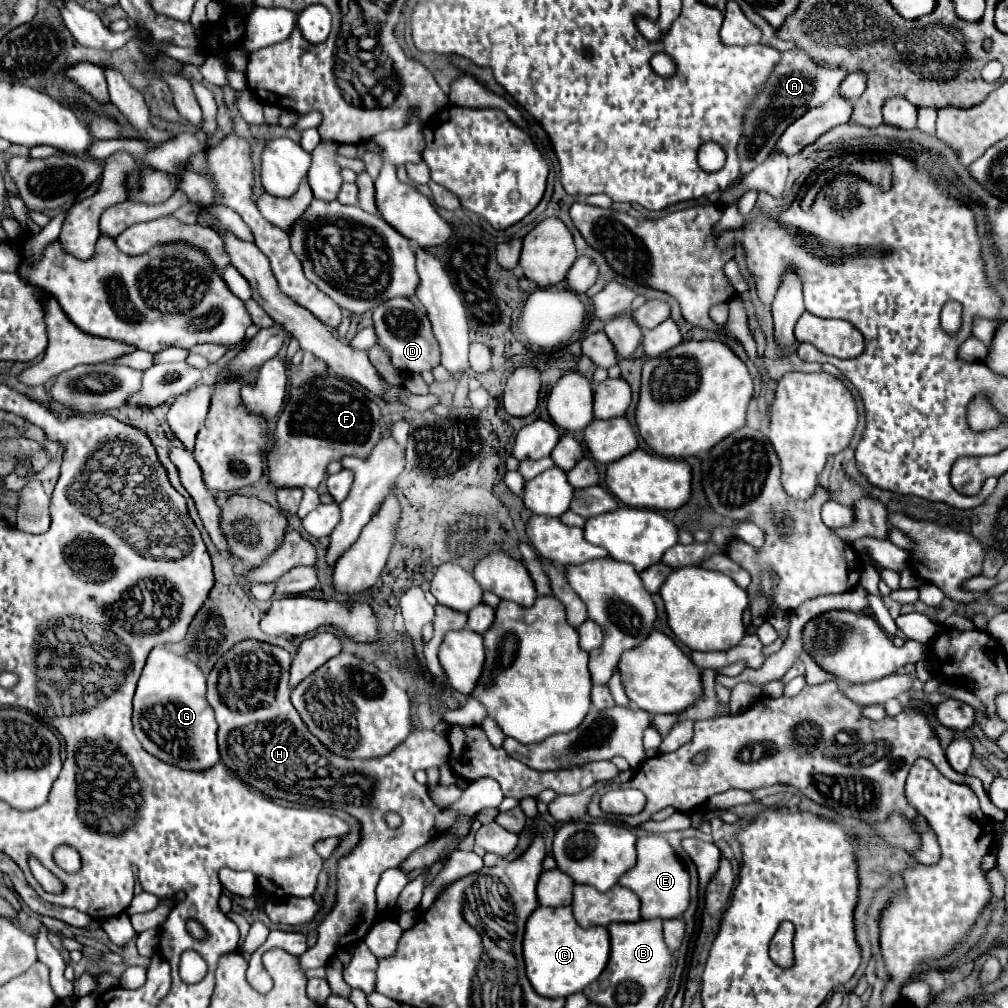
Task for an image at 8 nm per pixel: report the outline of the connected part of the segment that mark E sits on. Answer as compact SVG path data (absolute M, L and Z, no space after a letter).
M642 836L642 838L638 838L636 850L638 850L636 866L630 868L624 876L620 876L618 884L636 892L636 896L640 898L642 920L680 918L682 912L690 904L690 894L688 894L690 878L688 878L688 872L684 870L684 866L680 864L678 856L674 854L670 844L662 836Z

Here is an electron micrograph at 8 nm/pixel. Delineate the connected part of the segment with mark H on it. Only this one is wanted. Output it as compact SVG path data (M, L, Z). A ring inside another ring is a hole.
M244 640L230 648L212 668L210 672L210 688L208 688L208 702L212 704L218 720L218 750L220 760L236 772L236 776L246 782L248 786L260 790L272 800L286 800L296 806L304 808L332 808L342 810L358 820L360 824L360 842L358 846L338 860L336 870L336 902L328 916L318 926L318 942L314 948L306 950L302 956L298 956L298 964L302 970L320 968L326 966L326 962L336 954L338 948L344 948L352 944L354 940L362 940L366 932L374 926L376 918L376 884L380 880L380 874L388 868L396 868L402 860L408 858L410 852L424 846L428 840L436 838L440 832L444 832L456 818L456 812L464 814L476 814L482 808L498 808L502 802L502 790L496 780L492 778L480 778L470 785L470 792L462 794L462 798L454 804L454 808L440 810L428 796L428 790L414 780L416 770L424 770L428 766L438 766L448 760L450 744L442 736L434 734L432 730L414 730L400 746L396 746L388 756L376 758L376 760L348 760L332 754L328 748L324 748L304 726L298 712L294 710L290 702L290 686L288 686L288 668L290 668L292 656L278 648L264 642ZM264 726L264 732L252 730L252 732L238 732L232 734L236 728L260 728ZM386 812L398 812L402 816L400 828L388 828L384 822Z

